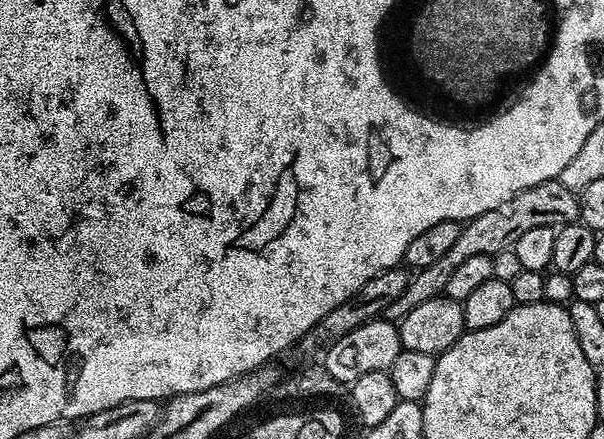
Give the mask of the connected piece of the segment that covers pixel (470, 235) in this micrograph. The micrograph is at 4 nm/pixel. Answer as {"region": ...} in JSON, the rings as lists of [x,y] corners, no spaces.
{"region":[[[550,179],[541,185],[533,185],[529,189],[521,189],[517,197],[505,201],[505,205],[497,205],[497,209],[489,209],[489,213],[481,213],[477,217],[466,220],[460,226],[457,242],[445,252],[445,257],[437,261],[434,265],[418,268],[408,278],[405,293],[393,301],[381,313],[382,318],[398,321],[409,313],[409,309],[417,309],[425,301],[443,294],[445,281],[461,265],[461,261],[466,261],[468,257],[477,257],[478,255],[496,255],[502,251],[510,251],[515,246],[517,237],[525,233],[528,229],[537,229],[541,225],[546,227],[561,228],[567,223],[576,222],[579,219],[579,196],[574,191],[565,189],[558,179]]]}

